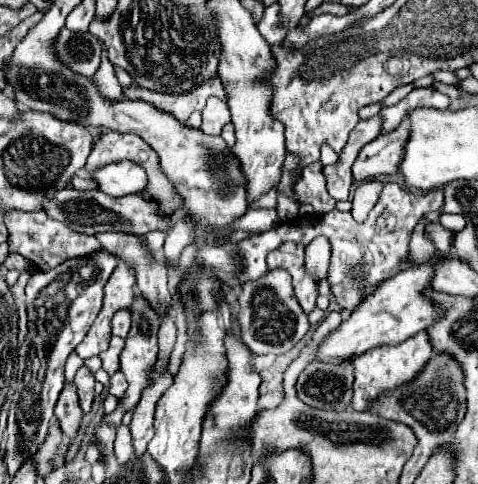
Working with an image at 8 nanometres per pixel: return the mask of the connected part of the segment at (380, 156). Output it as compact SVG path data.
M405 120L391 132L379 134L369 142L357 156L353 164L353 180L365 182L369 178L387 176L397 172L397 160L401 160L401 148L405 146L405 136L409 134L409 124Z

